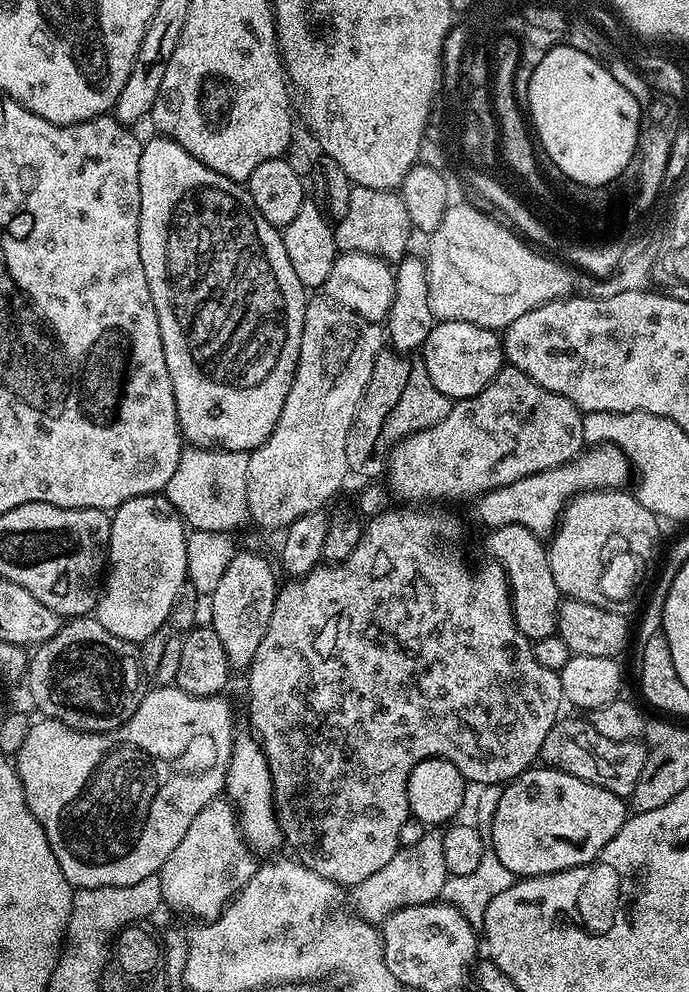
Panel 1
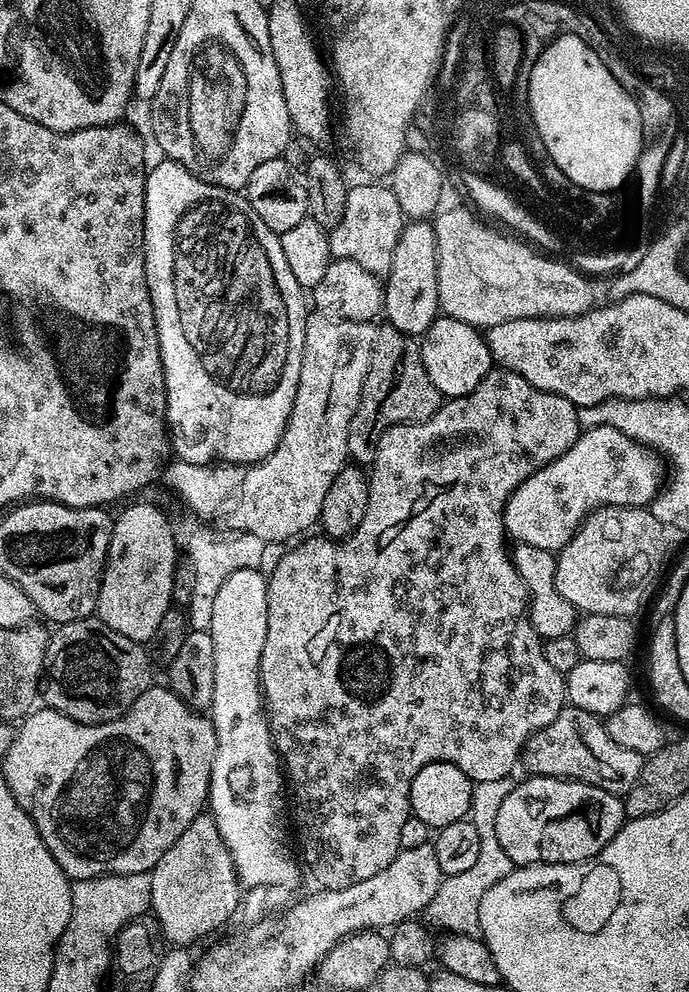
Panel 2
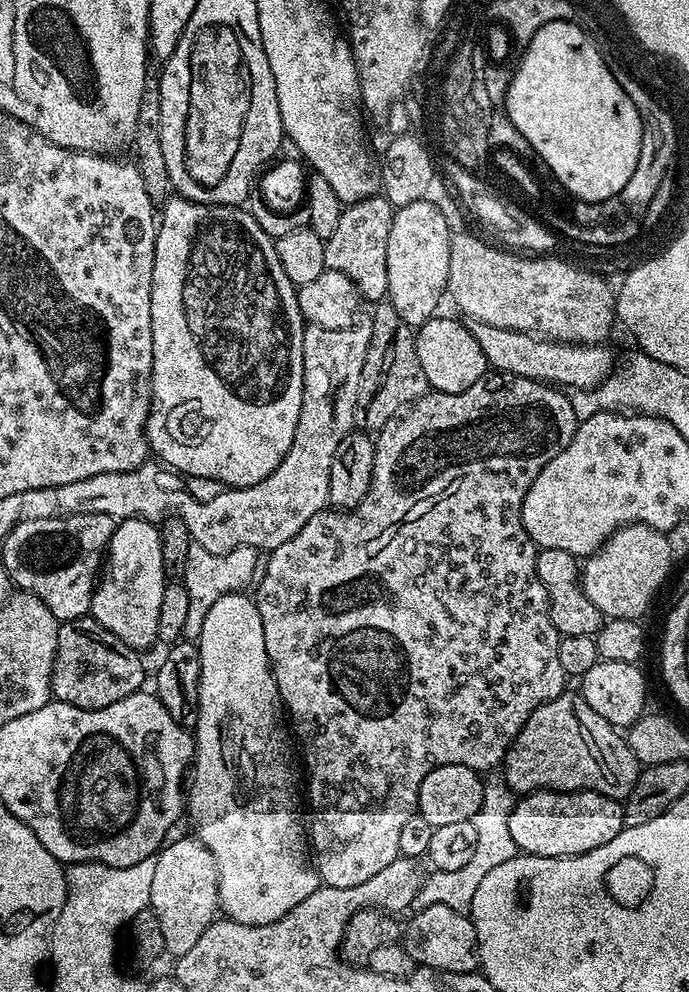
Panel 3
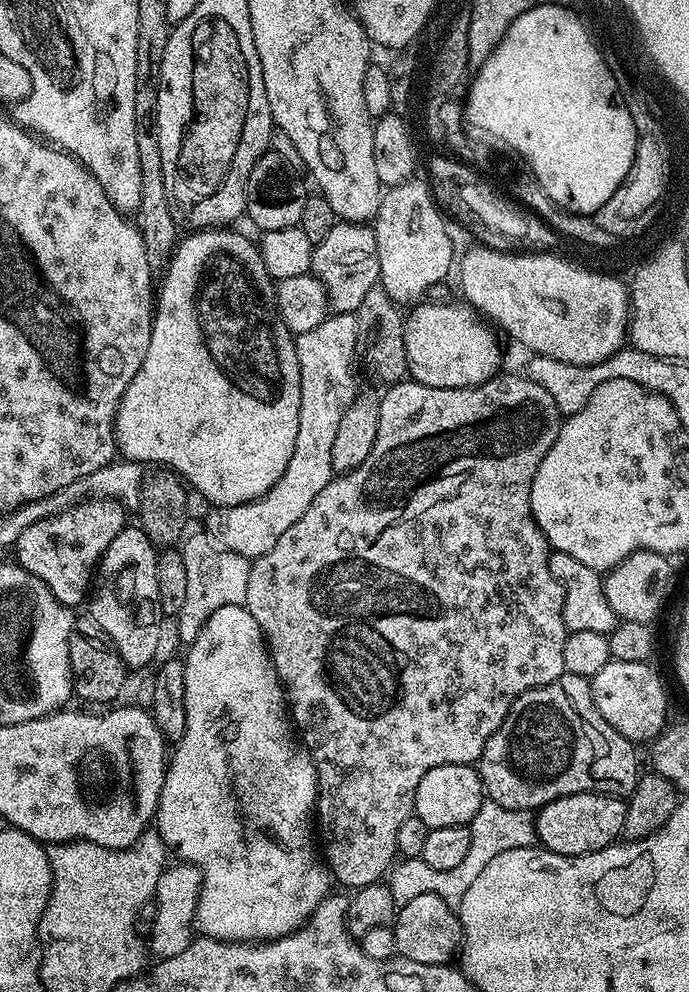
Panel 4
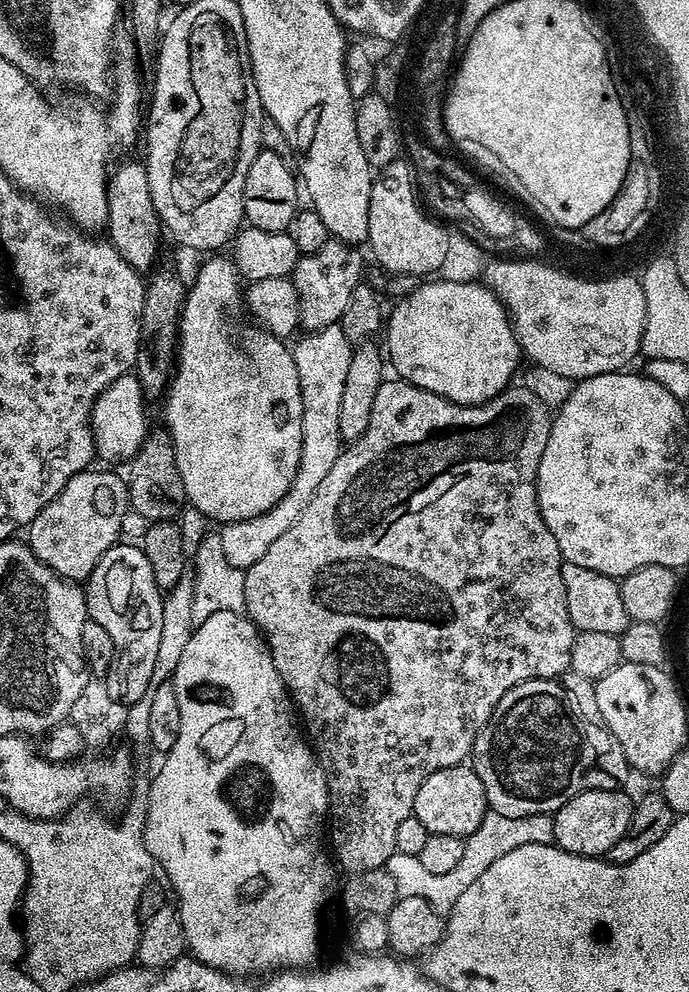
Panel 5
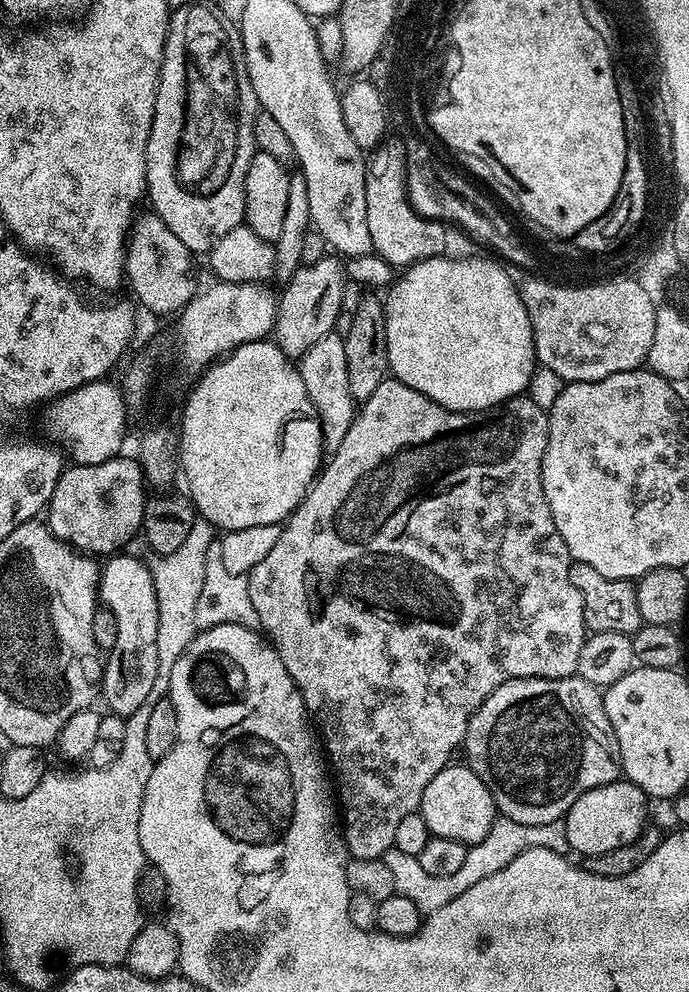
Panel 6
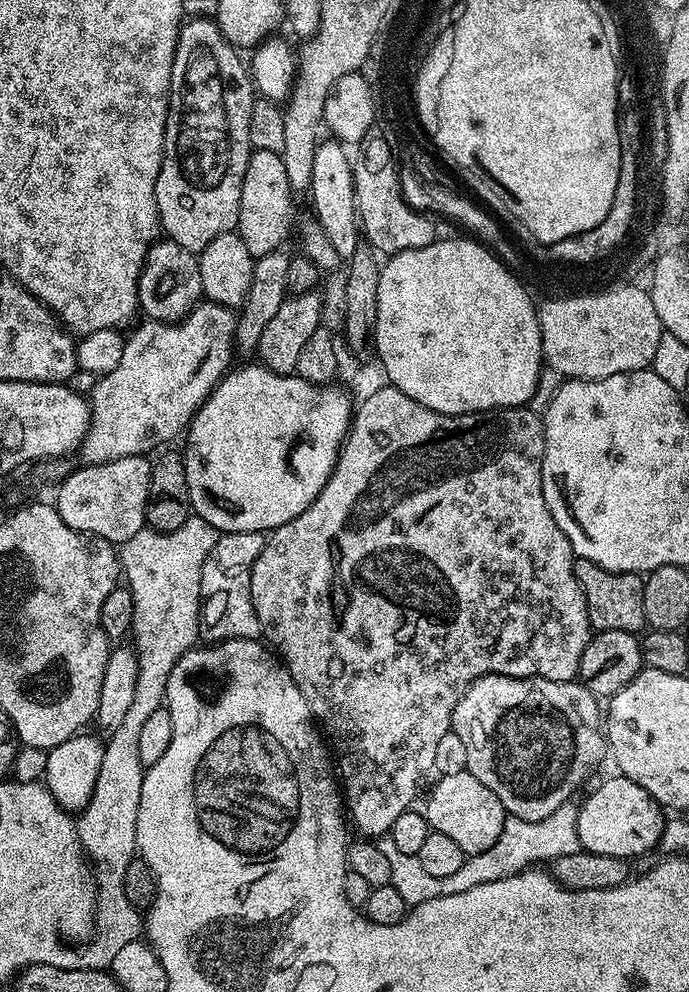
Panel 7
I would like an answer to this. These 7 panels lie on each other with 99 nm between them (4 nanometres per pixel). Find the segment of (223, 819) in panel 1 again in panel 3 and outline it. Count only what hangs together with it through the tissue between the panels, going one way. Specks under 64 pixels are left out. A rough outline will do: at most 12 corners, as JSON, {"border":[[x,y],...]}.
{"border":[[199,840],[165,843],[150,907],[179,954],[217,915],[218,870]]}

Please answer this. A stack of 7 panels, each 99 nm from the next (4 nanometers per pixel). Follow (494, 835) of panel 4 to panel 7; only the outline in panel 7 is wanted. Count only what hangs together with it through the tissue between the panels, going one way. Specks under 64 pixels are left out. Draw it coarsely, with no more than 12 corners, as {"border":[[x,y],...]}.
{"border":[[578,808],[505,815],[498,842],[446,878],[382,842],[409,906],[579,851]]}

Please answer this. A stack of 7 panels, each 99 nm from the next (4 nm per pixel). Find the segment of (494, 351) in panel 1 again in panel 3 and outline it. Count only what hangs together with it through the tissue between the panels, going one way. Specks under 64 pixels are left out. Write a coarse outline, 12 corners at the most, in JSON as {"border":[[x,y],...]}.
{"border":[[437,314],[414,332],[429,389],[458,394],[490,368],[471,327]]}

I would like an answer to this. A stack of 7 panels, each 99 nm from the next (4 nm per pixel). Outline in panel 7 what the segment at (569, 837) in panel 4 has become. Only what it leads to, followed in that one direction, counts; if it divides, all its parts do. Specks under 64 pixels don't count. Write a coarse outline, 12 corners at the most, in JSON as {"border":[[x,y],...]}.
{"border":[[613,774],[579,805],[580,847],[623,860],[659,845],[662,806]]}

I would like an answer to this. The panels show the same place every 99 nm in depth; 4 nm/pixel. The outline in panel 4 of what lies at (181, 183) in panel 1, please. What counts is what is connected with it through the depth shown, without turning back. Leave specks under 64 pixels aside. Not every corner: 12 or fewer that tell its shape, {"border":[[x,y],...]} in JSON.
{"border":[[232,226],[177,243],[117,413],[217,509],[286,470],[302,390]]}

